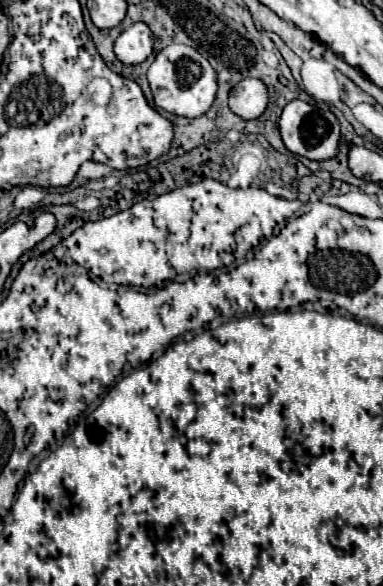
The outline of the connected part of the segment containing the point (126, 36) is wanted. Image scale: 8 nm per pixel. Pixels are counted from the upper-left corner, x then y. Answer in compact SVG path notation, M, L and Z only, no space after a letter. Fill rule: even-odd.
M143 22L125 28L115 40L115 54L123 64L139 64L153 54L153 32Z

